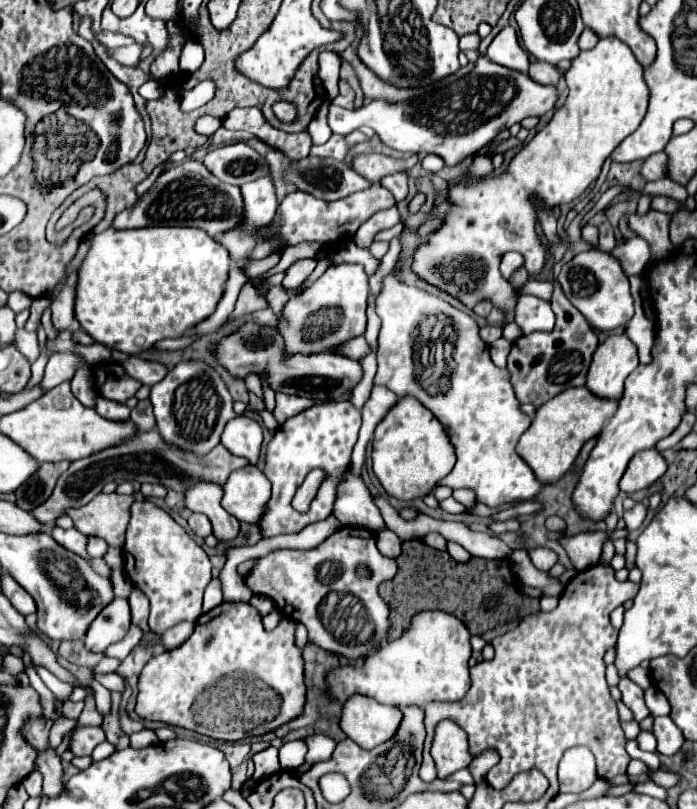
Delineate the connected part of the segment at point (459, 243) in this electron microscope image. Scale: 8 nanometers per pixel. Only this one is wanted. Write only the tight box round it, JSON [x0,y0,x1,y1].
[413,37,649,321]

